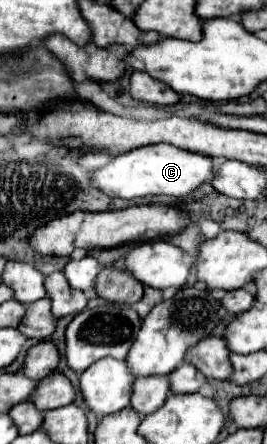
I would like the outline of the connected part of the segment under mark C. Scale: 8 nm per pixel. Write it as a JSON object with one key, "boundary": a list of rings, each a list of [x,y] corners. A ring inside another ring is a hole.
{"boundary":[[[145,145],[121,153],[111,159],[109,165],[97,169],[93,173],[93,183],[97,189],[107,193],[109,197],[133,199],[147,195],[169,195],[169,197],[187,197],[203,183],[211,183],[215,179],[215,159],[185,151],[173,145]]]}

